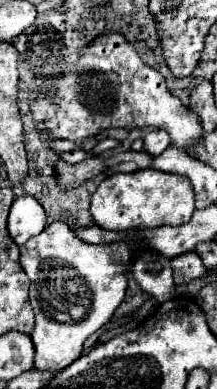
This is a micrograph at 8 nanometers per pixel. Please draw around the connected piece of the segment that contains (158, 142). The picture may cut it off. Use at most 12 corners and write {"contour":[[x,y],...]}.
{"contour":[[153,130],[145,136],[145,150],[159,156],[169,148],[169,134]]}

